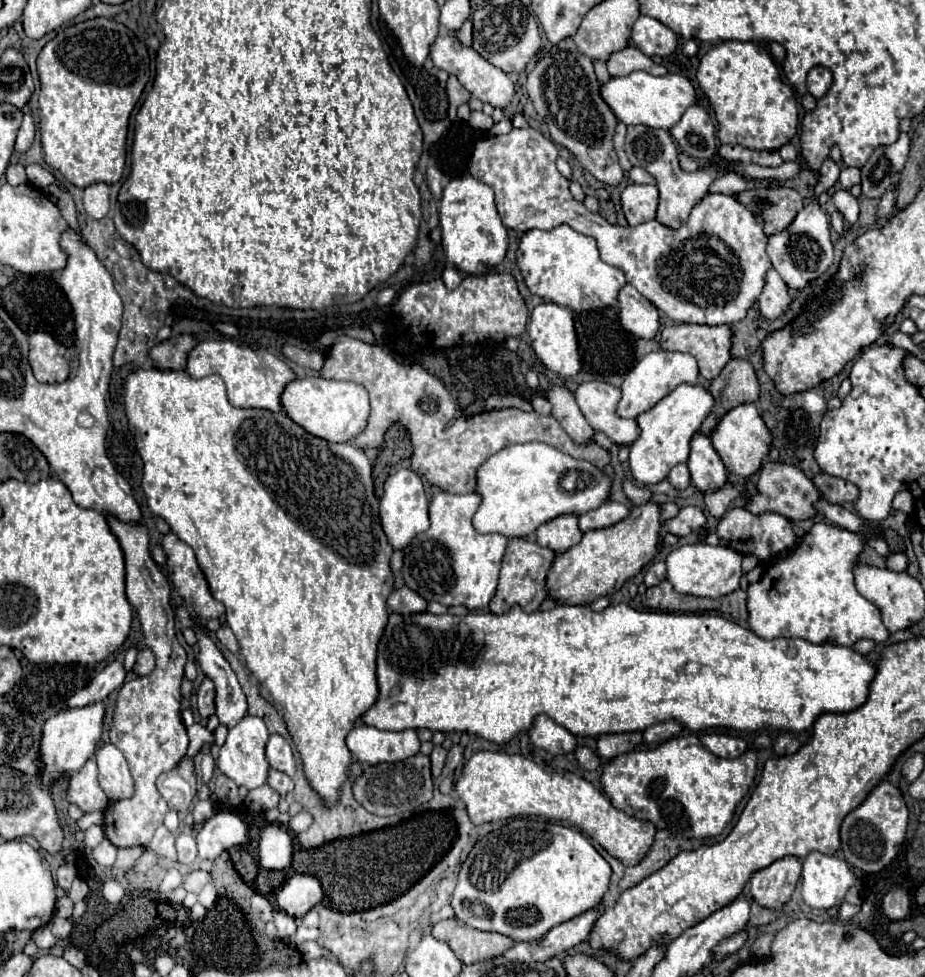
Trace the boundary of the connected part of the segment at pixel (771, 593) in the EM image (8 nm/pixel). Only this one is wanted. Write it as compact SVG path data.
M815 524L811 532L803 538L799 548L795 548L789 556L779 558L757 584L751 584L747 590L747 608L749 608L749 628L765 640L773 640L779 636L787 638L803 638L811 644L835 644L835 646L853 646L861 638L869 638L875 642L885 642L889 632L885 630L879 610L867 602L853 584L853 566L857 562L857 554L863 548L861 534L853 534L835 526Z

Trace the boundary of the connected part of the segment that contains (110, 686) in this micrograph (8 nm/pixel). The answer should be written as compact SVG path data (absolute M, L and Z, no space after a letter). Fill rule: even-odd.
M113 660L91 680L89 686L85 686L77 694L73 694L67 700L67 704L69 704L69 708L81 708L81 706L87 706L87 704L93 704L93 702L101 702L113 690L121 688L123 682L125 682L123 664L119 660Z

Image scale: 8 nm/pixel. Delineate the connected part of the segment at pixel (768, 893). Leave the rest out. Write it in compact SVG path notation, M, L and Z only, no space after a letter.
M785 856L751 876L751 896L765 908L781 908L801 878L801 860Z

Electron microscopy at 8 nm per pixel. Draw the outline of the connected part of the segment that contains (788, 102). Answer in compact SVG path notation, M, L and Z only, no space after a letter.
M729 40L715 48L711 48L699 64L696 79L699 87L709 98L715 116L717 116L717 136L725 138L725 144L743 146L749 150L779 150L785 142L789 142L799 128L799 114L793 90L787 82L781 80L781 74L771 58L771 54L753 42L737 42Z

